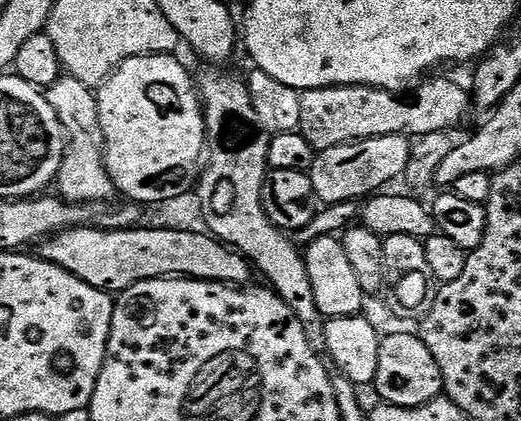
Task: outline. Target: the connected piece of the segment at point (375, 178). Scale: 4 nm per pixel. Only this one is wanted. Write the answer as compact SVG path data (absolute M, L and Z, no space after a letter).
M403 135L381 136L329 148L314 157L308 173L312 190L316 190L319 201L326 206L373 197L379 190L385 189L382 188L385 184L392 183L397 176L399 179L405 173L411 155L411 141Z

